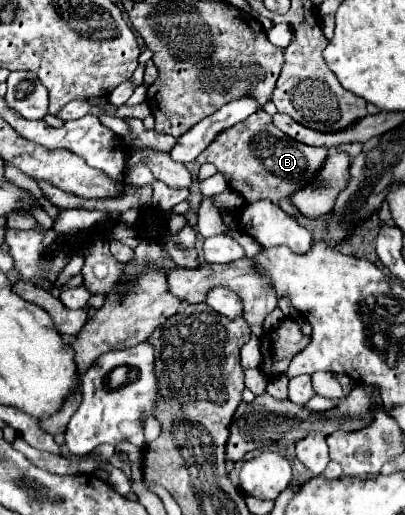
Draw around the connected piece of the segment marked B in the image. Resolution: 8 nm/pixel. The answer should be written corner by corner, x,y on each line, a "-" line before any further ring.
256,110
244,122
224,130
224,134
220,134
220,138
216,138
216,142
212,142
204,154
200,154
198,164
214,164
218,172
224,174
230,190
242,194
246,202
270,200
280,204
288,216
298,216
296,206
288,198
302,186
316,180
316,174
324,166
328,154
328,148
312,148
288,138
272,124
272,116
268,116
264,110

